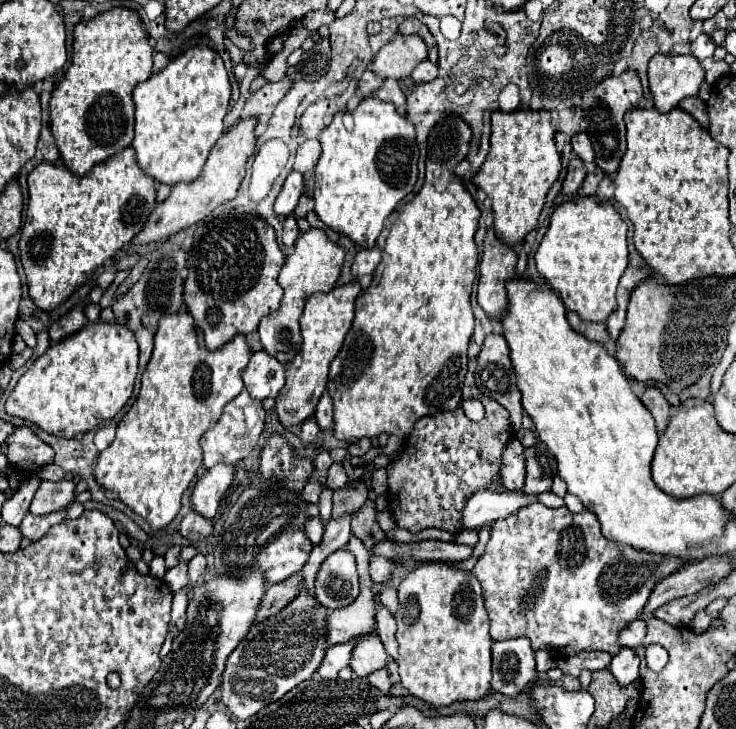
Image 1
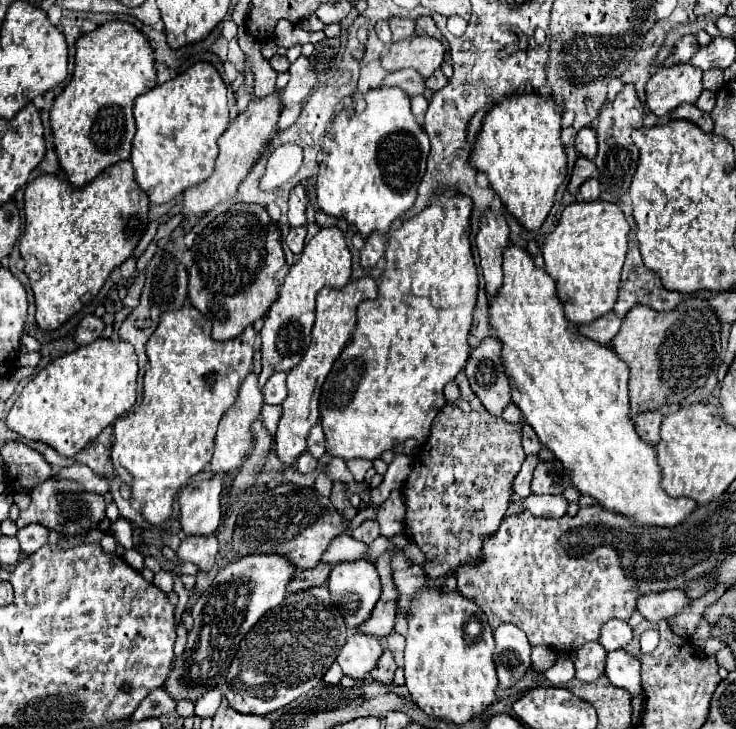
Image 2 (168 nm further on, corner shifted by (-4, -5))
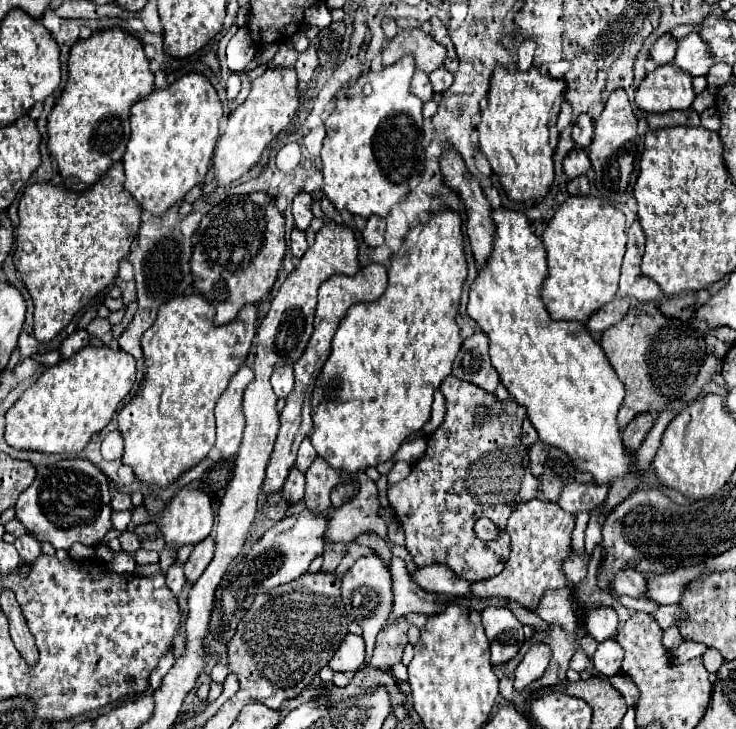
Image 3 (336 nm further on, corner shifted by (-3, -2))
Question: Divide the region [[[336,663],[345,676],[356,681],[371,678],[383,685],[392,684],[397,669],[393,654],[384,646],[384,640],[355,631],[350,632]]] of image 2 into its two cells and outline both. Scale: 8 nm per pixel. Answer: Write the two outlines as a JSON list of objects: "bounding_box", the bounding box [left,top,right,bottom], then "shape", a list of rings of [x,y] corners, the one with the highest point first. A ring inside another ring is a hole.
[{"bounding_box":[336,631,384,681],"shape":[[[352,631],[337,655],[336,663],[345,676],[356,681],[367,681],[370,670],[381,658],[383,647],[384,640]]]},{"bounding_box":[369,647,397,685],"shape":[[[383,647],[381,658],[376,662],[374,669],[370,670],[369,677],[377,682],[382,682],[383,685],[392,684],[394,678],[394,671],[397,669],[396,661],[393,654],[387,647]]]}]

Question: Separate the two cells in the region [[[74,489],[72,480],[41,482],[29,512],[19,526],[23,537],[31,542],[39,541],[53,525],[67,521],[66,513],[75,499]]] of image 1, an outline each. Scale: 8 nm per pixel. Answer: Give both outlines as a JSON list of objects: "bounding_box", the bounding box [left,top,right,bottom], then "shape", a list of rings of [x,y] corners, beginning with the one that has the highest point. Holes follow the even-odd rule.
[{"bounding_box":[29,480,75,515],"shape":[[[71,480],[41,482],[32,498],[29,512],[32,515],[47,515],[69,507],[74,502],[75,483]]]},{"bounding_box":[19,508,68,542],"shape":[[[68,508],[58,510],[58,512],[47,513],[47,515],[32,515],[28,512],[22,524],[20,524],[19,529],[22,532],[24,538],[29,539],[31,542],[39,541],[50,531],[53,525],[58,525],[66,519],[66,513],[68,513]]]}]

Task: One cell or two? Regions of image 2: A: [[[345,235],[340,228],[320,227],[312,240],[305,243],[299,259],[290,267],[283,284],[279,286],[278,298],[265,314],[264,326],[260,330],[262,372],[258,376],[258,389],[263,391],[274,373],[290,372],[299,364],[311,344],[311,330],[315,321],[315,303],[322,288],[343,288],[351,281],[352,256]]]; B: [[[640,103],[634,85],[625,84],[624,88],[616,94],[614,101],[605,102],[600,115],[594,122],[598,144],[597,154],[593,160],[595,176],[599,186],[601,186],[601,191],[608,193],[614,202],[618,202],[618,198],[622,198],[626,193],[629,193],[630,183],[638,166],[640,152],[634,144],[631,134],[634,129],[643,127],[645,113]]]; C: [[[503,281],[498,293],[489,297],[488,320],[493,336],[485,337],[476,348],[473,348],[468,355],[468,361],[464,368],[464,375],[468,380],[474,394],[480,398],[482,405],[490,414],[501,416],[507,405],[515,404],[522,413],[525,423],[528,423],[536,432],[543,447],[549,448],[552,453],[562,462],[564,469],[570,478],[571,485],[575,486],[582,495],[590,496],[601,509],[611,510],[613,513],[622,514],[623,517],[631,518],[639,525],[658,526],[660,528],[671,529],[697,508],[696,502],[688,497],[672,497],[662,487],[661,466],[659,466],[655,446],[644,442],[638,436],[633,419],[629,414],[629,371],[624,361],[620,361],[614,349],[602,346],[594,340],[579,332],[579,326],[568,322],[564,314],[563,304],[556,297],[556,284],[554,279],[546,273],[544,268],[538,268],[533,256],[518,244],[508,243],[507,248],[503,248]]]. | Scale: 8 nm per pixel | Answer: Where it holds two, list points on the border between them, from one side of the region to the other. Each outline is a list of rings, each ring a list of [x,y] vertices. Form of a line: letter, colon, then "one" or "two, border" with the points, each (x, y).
A: one
B: one
C: two, border (493, 336), (501, 346), (499, 357), (509, 383), (512, 402)

